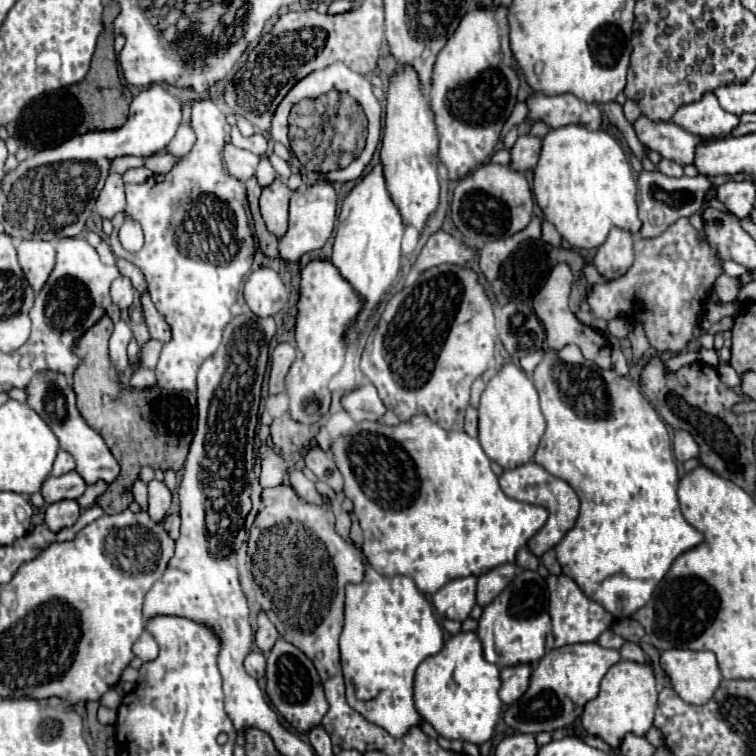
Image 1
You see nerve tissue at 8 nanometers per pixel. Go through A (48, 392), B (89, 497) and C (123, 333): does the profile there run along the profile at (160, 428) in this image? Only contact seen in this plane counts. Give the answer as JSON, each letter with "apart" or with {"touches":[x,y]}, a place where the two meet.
{"A":{"touches":[95,430]},"B":{"touches":[101,495]},"C":{"touches":[109,355]}}

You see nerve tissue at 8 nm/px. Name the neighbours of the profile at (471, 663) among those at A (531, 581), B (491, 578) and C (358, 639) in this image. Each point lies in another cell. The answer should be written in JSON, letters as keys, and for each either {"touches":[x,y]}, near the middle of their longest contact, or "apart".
{"A":{"touches":[483,654]},"B":"apart","C":{"touches":[414,676]}}

